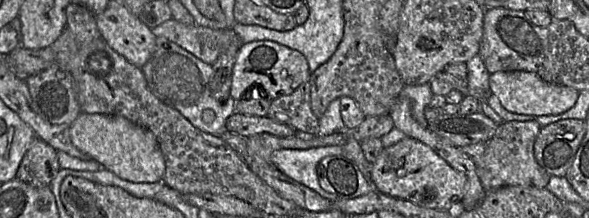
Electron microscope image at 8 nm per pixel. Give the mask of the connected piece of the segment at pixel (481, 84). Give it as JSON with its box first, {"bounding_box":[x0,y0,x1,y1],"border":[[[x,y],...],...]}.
{"bounding_box":[466,53,504,126],"border":[[[478,53],[472,59],[466,62],[467,76],[467,92],[475,97],[480,103],[480,112],[486,117],[494,121],[498,126],[504,121],[502,118],[489,106],[487,97],[489,96],[489,77],[488,72],[480,54]]]}

